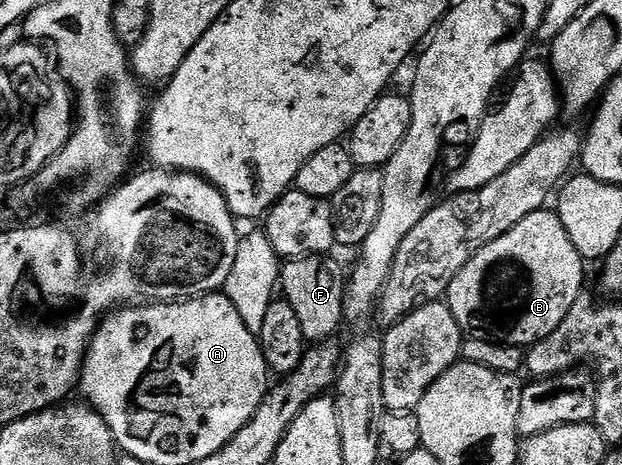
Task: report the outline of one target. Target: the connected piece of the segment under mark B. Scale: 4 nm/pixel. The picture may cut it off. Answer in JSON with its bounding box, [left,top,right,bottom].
[447,207,587,347]

